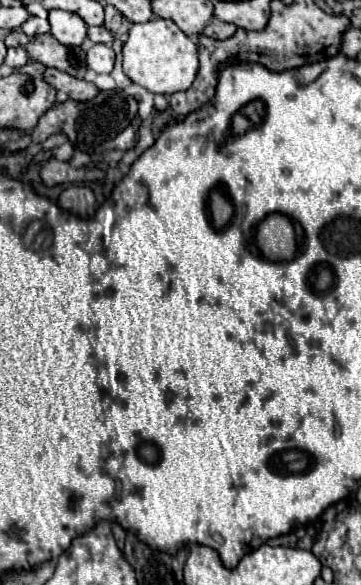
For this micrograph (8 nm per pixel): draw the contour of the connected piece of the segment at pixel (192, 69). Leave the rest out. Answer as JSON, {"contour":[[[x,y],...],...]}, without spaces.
{"contour":[[[151,18],[143,24],[131,24],[129,40],[123,44],[123,72],[135,84],[153,94],[175,94],[193,84],[197,70],[197,46],[173,20]]]}

